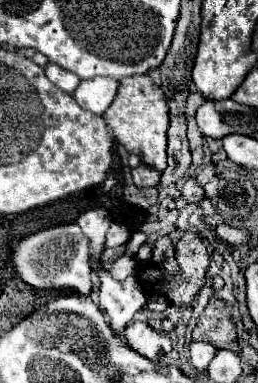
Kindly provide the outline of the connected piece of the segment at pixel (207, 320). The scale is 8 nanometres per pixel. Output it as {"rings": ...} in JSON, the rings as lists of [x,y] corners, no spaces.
{"rings":[[[218,298],[210,300],[210,304],[206,306],[204,314],[200,316],[194,328],[194,340],[208,342],[216,348],[228,348],[238,352],[236,326],[230,320],[230,310],[222,300]]]}

